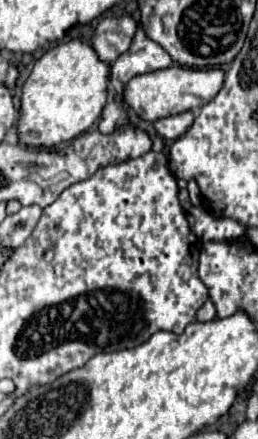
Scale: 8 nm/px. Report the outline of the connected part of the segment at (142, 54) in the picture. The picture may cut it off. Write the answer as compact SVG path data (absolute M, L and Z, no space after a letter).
M138 26L138 32L132 40L132 46L128 52L124 52L114 64L112 64L112 74L110 74L110 86L114 92L120 92L120 88L136 74L146 74L162 68L170 68L172 58L170 54L158 44L152 42L144 34L144 28Z

